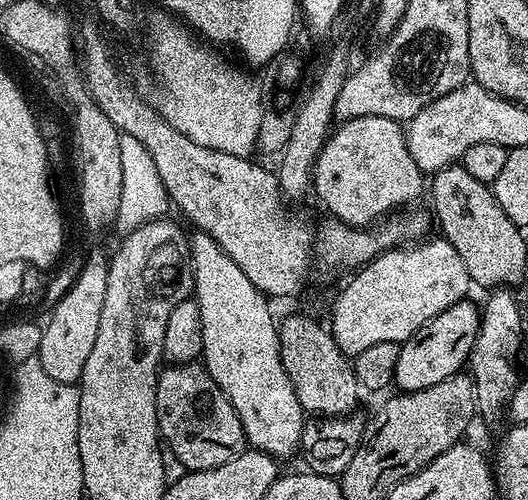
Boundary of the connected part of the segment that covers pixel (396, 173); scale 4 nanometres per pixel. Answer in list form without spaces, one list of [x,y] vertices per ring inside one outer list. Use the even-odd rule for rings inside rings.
[[[359,116],[355,120],[342,123],[337,129],[330,133],[325,147],[313,161],[311,183],[312,193],[317,193],[318,200],[333,213],[330,215],[336,221],[344,222],[346,226],[369,228],[380,223],[386,216],[404,211],[416,203],[413,201],[420,196],[424,186],[426,189],[427,182],[415,160],[411,160],[402,123],[387,116]]]

